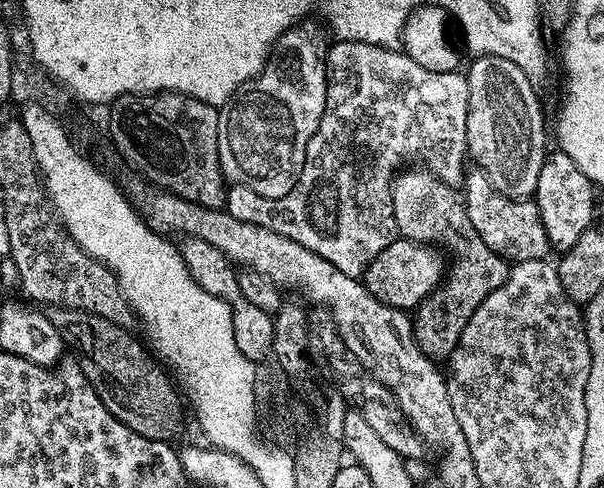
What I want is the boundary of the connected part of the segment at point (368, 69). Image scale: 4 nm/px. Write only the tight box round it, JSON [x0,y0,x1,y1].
[225,39,470,278]

